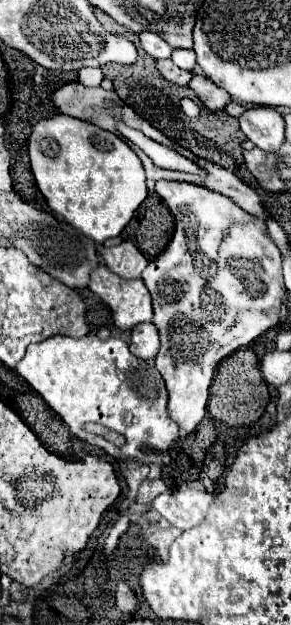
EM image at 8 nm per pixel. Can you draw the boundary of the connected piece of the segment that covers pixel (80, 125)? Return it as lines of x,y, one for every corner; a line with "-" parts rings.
55,114
51,118
41,120
33,128
27,150
35,182
41,194
45,196
49,208
55,214
63,216
73,228
85,232
85,236
89,236
97,244
103,244
107,238
119,236
121,230
127,226
127,222
133,218
133,212
147,198
145,170
137,154
117,134
97,128
95,124

